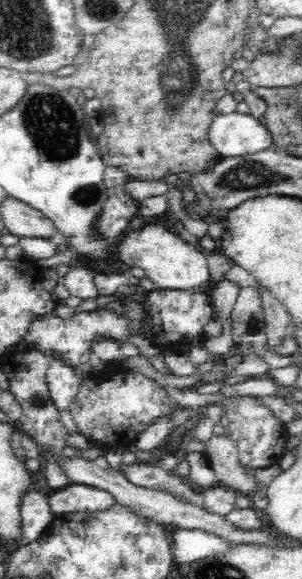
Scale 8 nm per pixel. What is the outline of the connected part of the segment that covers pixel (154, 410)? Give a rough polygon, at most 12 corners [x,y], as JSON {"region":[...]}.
{"region":[[121,364],[81,374],[77,434],[121,452],[175,414],[161,384]]}

